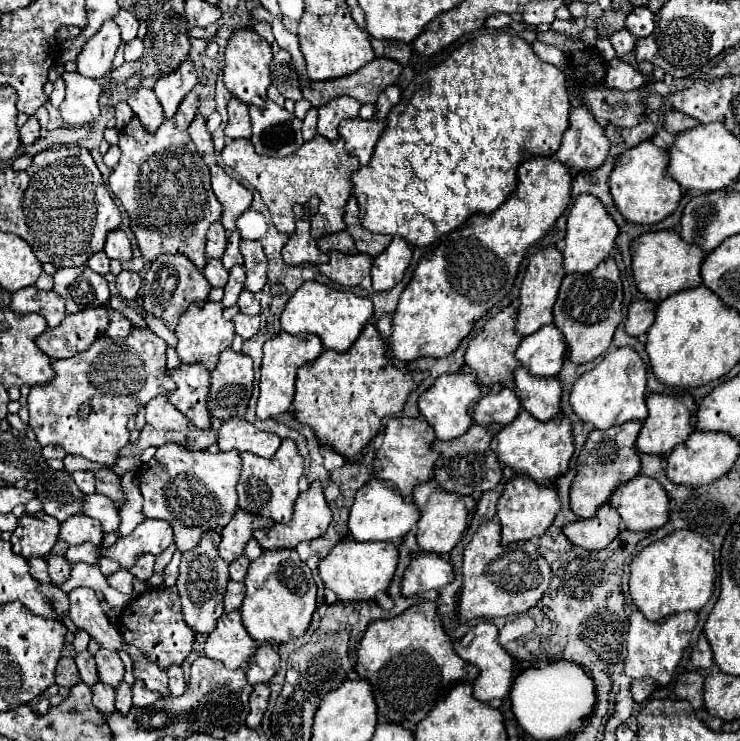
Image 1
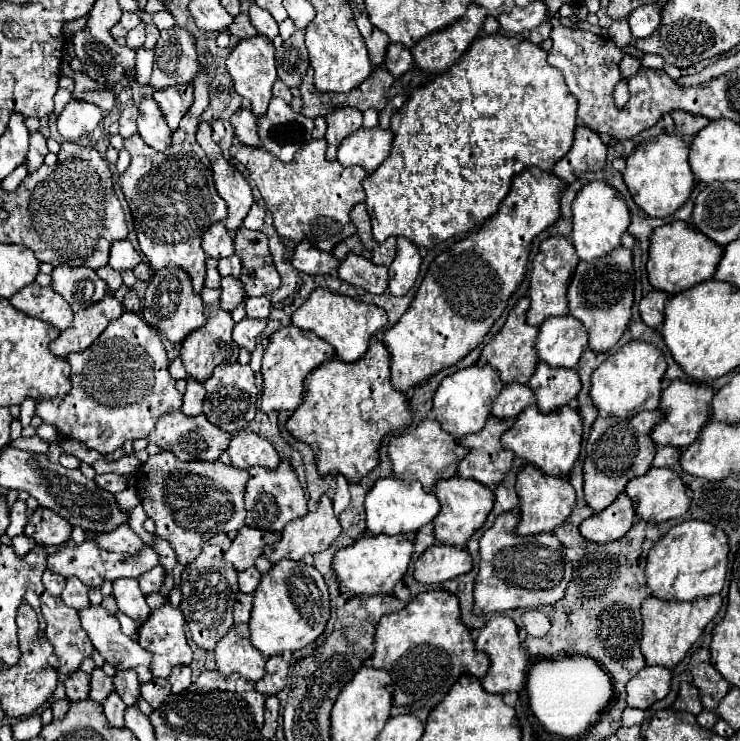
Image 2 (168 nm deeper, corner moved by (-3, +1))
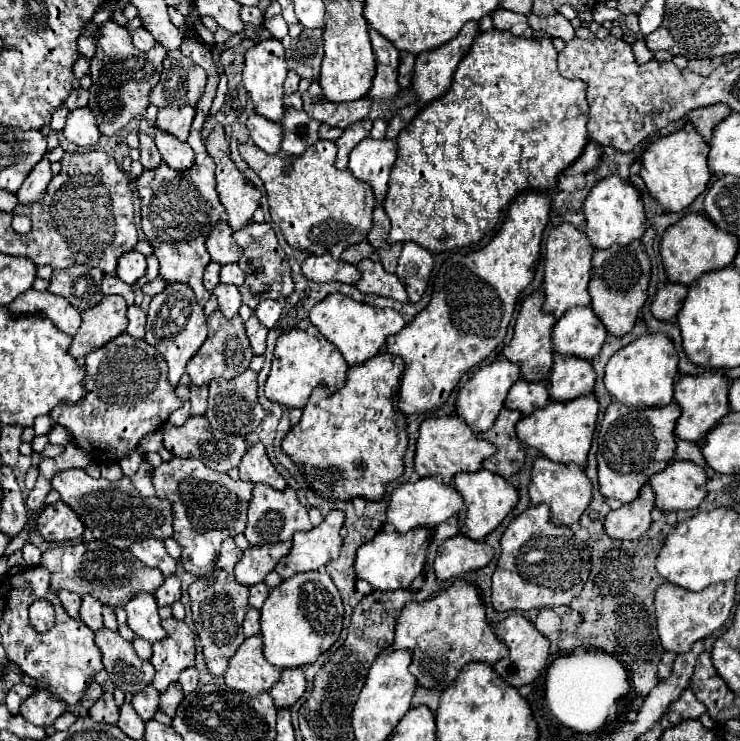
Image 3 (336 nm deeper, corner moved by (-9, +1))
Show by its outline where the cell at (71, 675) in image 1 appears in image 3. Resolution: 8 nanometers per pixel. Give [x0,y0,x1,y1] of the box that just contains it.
[80,682,104,710]

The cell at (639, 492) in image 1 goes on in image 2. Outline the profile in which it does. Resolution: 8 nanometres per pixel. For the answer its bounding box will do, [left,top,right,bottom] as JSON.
[626,468,690,522]

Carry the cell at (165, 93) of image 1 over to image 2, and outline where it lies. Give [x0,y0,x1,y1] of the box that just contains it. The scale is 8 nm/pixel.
[152,84,194,130]

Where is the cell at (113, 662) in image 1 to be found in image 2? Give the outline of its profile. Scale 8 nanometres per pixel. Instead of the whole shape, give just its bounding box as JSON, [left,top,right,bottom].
[114,670,140,706]

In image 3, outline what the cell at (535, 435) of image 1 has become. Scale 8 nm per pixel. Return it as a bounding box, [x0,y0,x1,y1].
[518,396,598,466]

